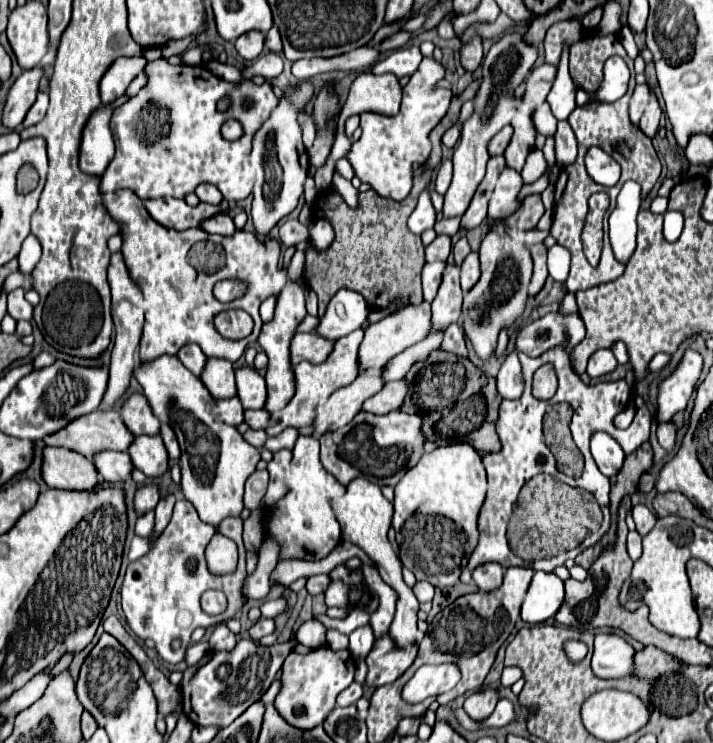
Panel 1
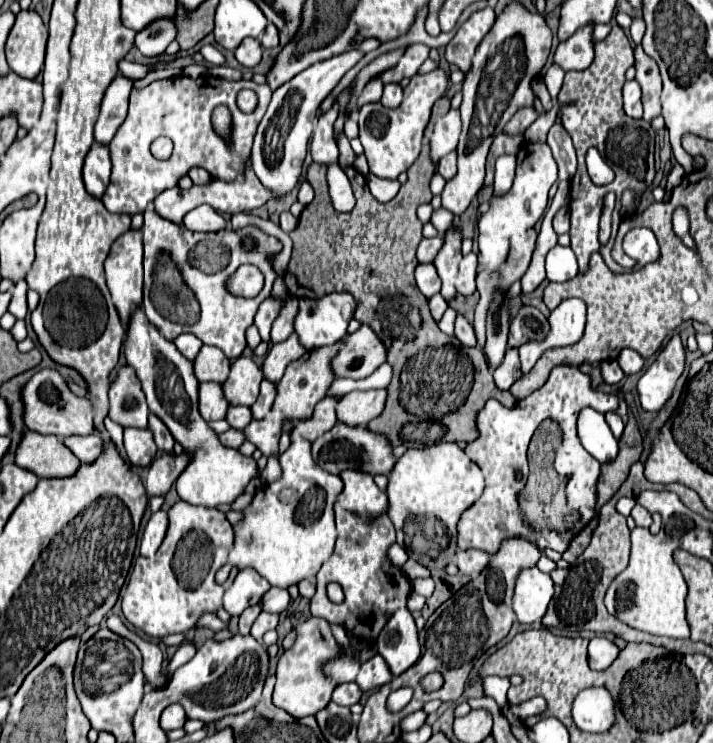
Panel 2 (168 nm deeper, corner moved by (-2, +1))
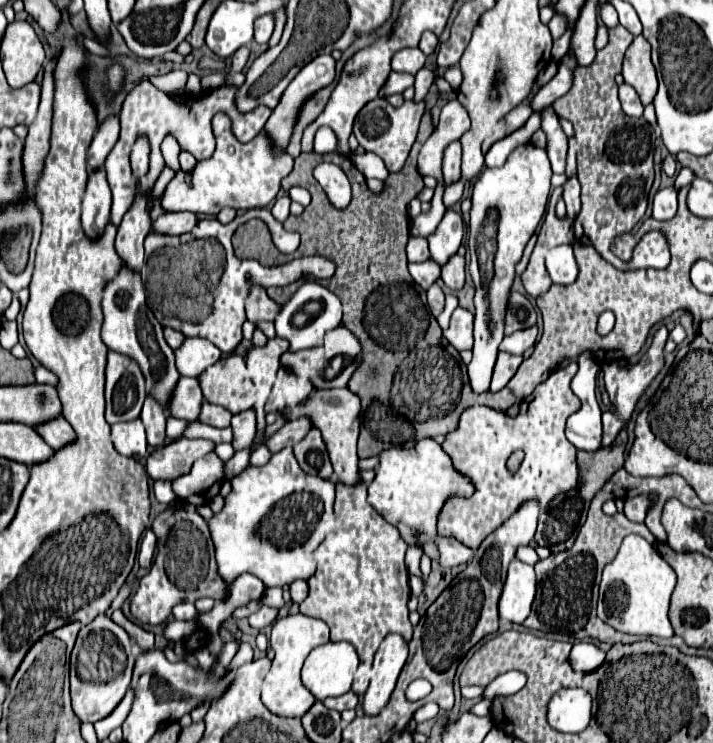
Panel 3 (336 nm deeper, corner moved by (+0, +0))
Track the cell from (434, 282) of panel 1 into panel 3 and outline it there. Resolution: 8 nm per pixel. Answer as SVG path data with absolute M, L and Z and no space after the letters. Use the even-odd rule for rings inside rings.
M429 258L429 260L425 260L425 262L417 262L417 264L409 264L409 272L411 272L411 276L413 276L413 280L423 288L423 290L427 290L433 282L437 282L439 280L439 270L441 270L441 266L433 260L433 258Z

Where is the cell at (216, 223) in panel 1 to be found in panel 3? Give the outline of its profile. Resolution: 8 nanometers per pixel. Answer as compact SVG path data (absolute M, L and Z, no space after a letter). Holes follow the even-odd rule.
M163 212L153 224L151 230L155 234L165 234L165 236L179 236L185 234L187 230L193 230L197 224L195 214L191 212Z

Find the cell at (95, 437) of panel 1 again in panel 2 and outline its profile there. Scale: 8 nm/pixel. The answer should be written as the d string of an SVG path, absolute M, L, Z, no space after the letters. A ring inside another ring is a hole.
M45 367L37 371L29 383L23 387L25 401L25 423L31 431L41 435L57 435L61 439L71 435L95 435L97 429L93 425L93 405L85 397L77 397L63 383L63 377L57 369Z

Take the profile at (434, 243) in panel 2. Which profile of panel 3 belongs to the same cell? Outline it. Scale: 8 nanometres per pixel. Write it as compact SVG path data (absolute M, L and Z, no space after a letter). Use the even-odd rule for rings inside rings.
M411 236L407 242L407 260L409 262L423 262L429 258L429 248L425 238L415 238Z

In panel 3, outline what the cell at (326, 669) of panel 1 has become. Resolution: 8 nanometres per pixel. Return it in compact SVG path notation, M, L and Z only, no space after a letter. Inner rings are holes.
M303 614L277 618L277 622L273 624L273 630L271 630L271 636L269 636L269 646L275 652L275 658L271 662L271 670L269 670L269 674L263 682L263 690L261 690L261 700L271 712L275 712L279 716L297 716L297 718L301 718L305 714L305 710L311 708L315 698L303 686L299 674L301 674L301 666L303 666L307 654L315 646L321 646L325 642L329 642L329 630L327 630L325 622L307 618Z

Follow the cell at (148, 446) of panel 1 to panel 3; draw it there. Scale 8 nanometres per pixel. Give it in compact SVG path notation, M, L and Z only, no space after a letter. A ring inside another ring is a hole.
M135 418L131 422L113 424L111 440L113 440L115 450L123 456L143 458L147 454L147 440L145 440L145 428L143 428L141 418Z

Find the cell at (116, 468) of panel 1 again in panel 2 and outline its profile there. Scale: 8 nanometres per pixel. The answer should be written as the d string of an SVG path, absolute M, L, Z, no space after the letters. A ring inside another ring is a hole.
M89 435L89 437L67 437L63 443L77 455L77 459L85 465L91 465L99 459L99 455L105 451L105 443L101 441L99 435Z

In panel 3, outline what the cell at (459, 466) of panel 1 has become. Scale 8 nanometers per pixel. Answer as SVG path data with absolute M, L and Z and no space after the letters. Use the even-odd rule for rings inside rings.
M423 438L413 448L387 448L379 454L375 478L369 484L369 504L397 530L407 544L437 540L437 514L451 494L473 494L471 480L455 474L451 460L443 454L441 444Z

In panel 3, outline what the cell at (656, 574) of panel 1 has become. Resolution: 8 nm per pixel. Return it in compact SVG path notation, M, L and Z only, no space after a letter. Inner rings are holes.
M629 534L617 556L603 568L603 580L599 588L599 618L611 628L627 634L671 638L671 622L667 618L671 590L675 588L675 572L661 560L655 546L637 534Z

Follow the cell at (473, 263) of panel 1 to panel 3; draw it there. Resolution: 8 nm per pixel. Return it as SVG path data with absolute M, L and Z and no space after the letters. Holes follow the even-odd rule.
M453 254L447 264L441 266L441 280L447 288L459 290L465 284L465 258L459 254Z

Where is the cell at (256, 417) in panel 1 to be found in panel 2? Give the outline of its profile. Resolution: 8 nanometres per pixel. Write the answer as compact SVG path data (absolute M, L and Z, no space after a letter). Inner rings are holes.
M231 407L227 413L227 421L233 429L245 429L253 421L253 413L249 407Z

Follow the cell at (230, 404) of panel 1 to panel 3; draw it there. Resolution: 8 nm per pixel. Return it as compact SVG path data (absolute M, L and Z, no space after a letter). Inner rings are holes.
M181 376L177 386L173 388L171 400L167 404L167 412L173 418L183 418L183 420L197 420L199 416L199 406L203 404L203 394L199 390L199 384L195 378L185 378Z

